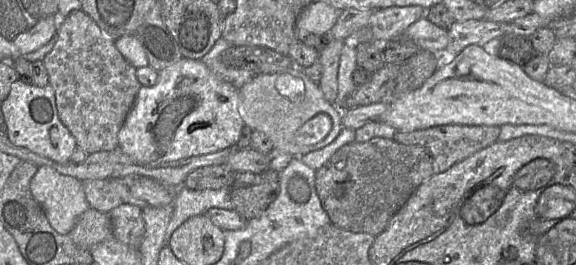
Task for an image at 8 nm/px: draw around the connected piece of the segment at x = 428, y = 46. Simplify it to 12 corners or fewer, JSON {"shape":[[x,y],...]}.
{"shape":[[424,16],[400,38],[420,50],[443,56],[448,31]]}

